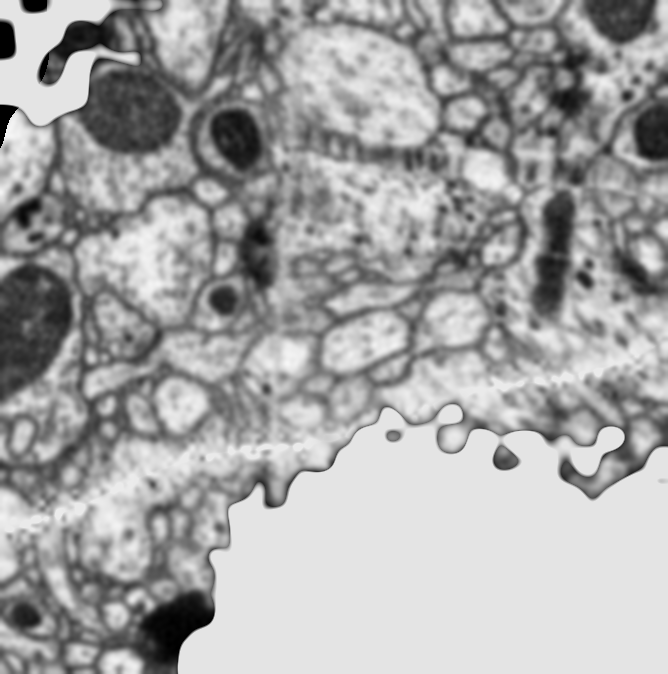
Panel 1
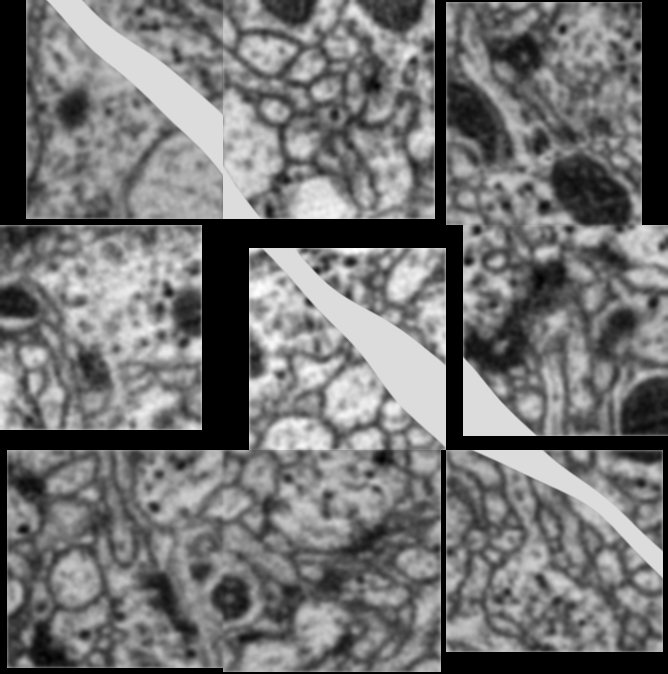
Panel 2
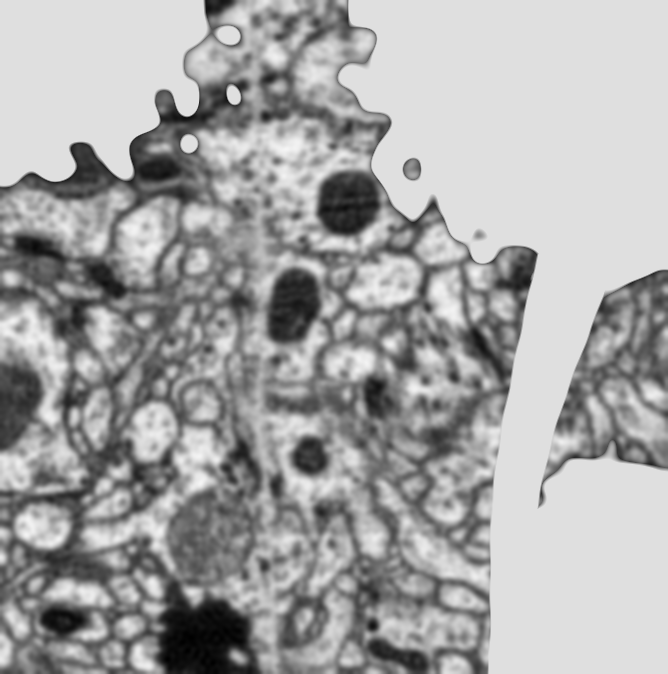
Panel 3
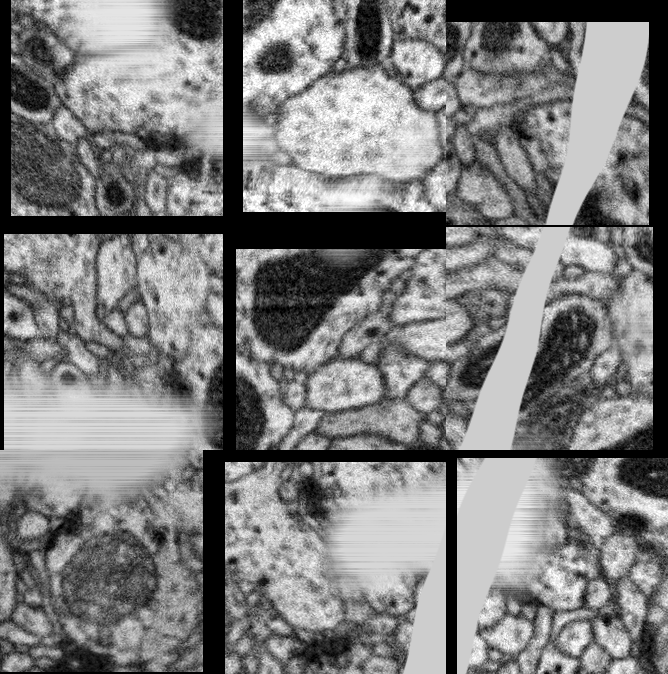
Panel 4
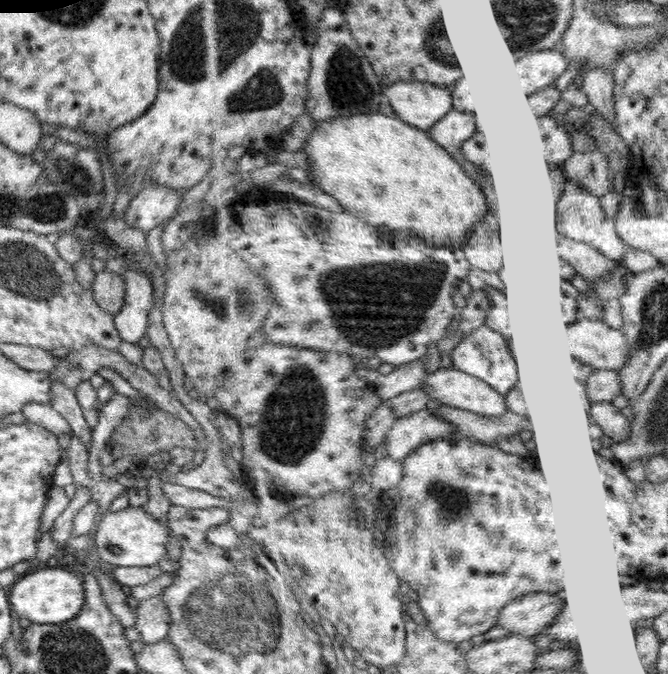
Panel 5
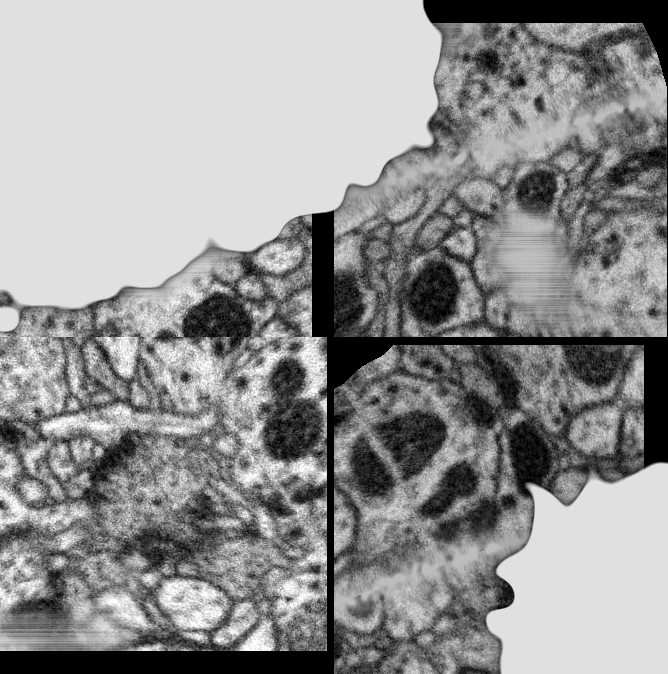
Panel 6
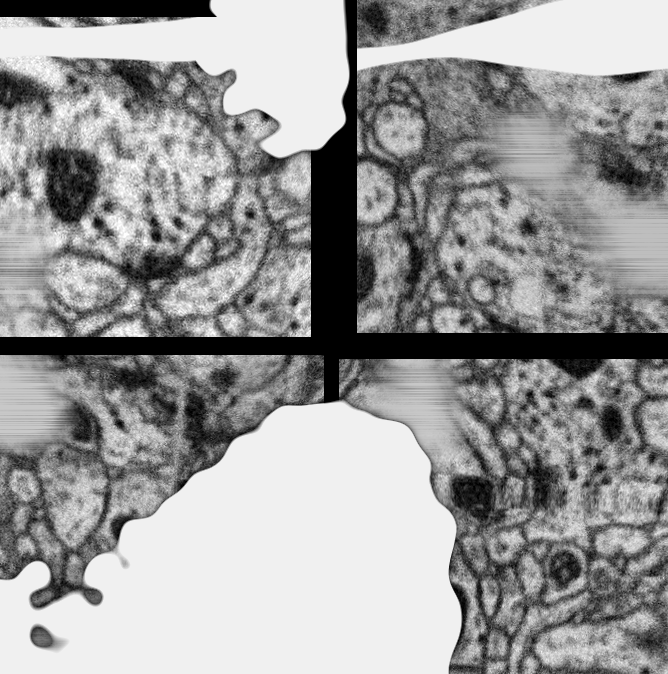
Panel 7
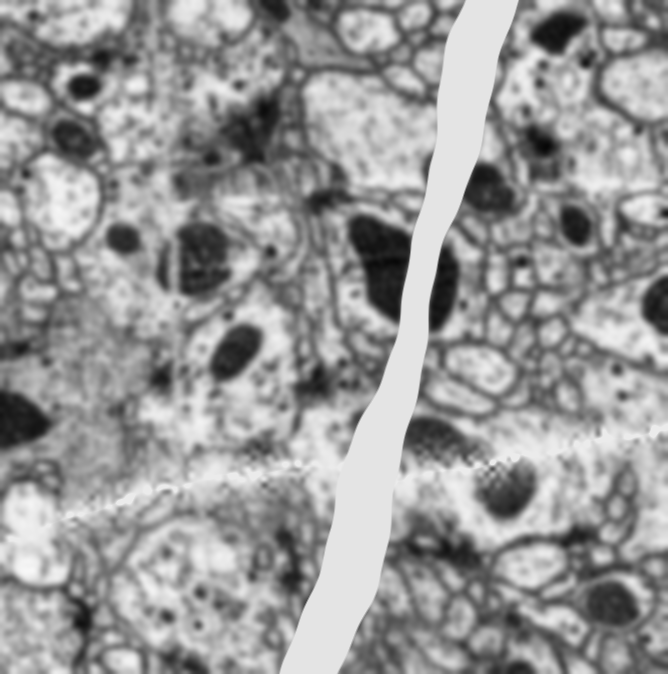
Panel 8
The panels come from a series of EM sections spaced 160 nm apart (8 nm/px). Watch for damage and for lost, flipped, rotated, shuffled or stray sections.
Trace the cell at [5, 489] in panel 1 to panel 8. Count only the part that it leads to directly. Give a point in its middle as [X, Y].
[40, 560]

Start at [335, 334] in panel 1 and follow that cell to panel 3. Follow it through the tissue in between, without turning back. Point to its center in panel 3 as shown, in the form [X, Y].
[386, 279]

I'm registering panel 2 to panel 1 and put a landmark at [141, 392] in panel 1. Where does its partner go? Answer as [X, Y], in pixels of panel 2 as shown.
[40, 569]

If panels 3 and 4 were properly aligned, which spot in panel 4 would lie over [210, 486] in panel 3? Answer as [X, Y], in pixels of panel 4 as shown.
[115, 540]

